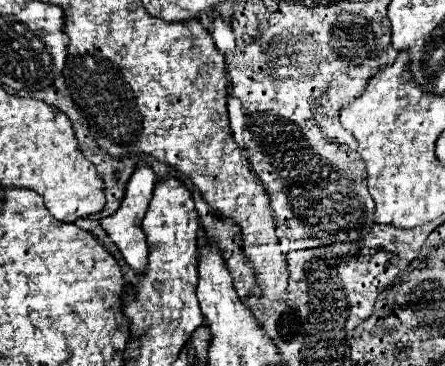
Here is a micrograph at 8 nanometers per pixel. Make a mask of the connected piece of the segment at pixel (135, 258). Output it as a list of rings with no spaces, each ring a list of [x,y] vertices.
[[[140,164],[136,168],[136,172],[132,174],[128,186],[126,186],[126,194],[124,194],[124,200],[122,200],[122,206],[118,208],[116,214],[108,216],[108,218],[102,218],[100,224],[102,228],[106,230],[106,234],[112,238],[112,242],[118,246],[120,254],[124,256],[126,264],[136,272],[136,274],[144,274],[148,270],[148,246],[146,246],[146,236],[144,236],[144,230],[142,230],[142,218],[144,214],[148,212],[148,206],[150,206],[150,200],[152,200],[152,192],[154,192],[154,186],[156,186],[156,174],[152,172],[150,166],[144,166]]]

